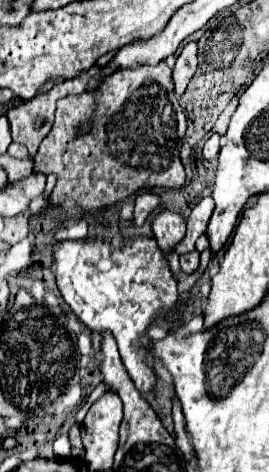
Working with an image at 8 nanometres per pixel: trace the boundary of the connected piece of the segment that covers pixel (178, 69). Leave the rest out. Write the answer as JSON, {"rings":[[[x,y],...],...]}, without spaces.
{"rings":[[[188,43],[188,45],[184,45],[184,49],[178,55],[176,65],[174,65],[174,89],[176,89],[176,95],[182,95],[186,91],[186,85],[192,79],[196,65],[198,65],[196,43]]]}

